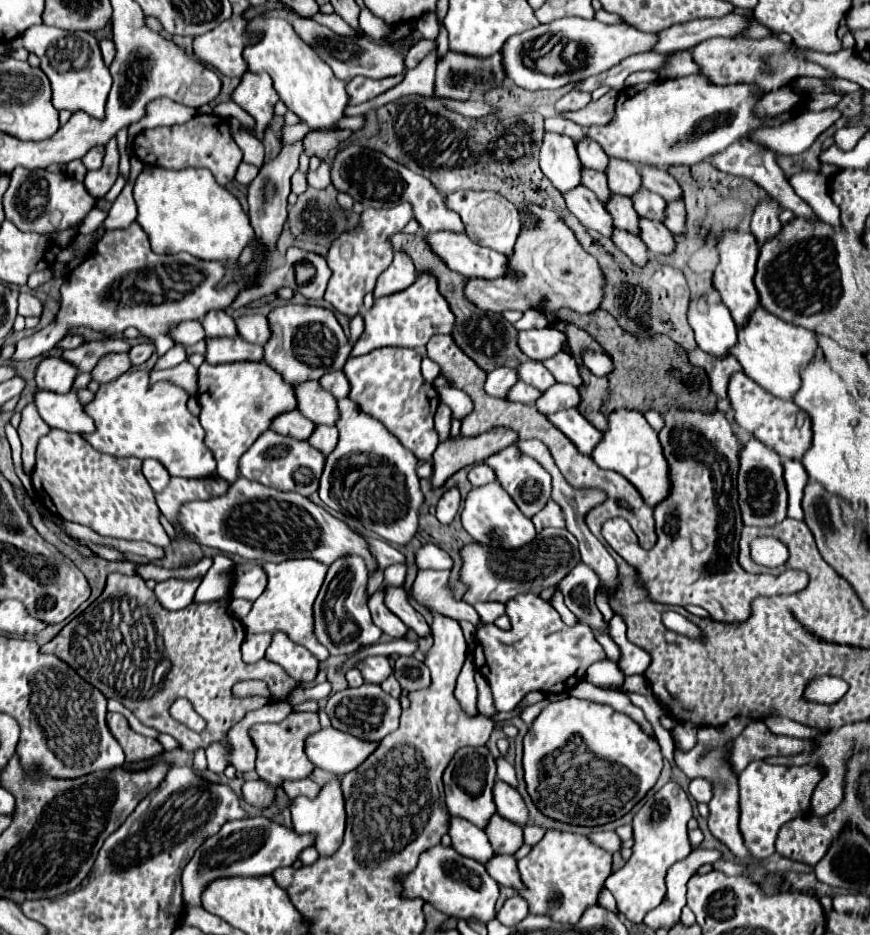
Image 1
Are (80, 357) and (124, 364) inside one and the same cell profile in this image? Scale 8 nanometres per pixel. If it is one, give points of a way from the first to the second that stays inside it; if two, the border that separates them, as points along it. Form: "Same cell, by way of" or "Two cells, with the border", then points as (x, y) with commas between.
Two cells, with the border (89, 372), (92, 372), (94, 370), (94, 367), (98, 364), (100, 357), (103, 357), (104, 355), (106, 355), (106, 353), (128, 353)

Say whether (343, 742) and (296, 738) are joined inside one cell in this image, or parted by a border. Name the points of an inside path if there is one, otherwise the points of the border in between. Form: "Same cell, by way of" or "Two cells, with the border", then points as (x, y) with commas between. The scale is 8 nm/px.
Two cells, with the border (317, 767), (306, 755), (306, 739), (323, 728)

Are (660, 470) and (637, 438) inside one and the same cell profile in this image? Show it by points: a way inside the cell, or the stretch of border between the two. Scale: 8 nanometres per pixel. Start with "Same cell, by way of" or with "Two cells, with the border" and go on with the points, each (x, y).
Same cell, by way of (657, 462)

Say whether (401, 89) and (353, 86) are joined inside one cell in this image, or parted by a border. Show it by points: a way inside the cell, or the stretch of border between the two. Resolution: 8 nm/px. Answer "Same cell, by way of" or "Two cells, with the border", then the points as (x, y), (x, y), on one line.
Two cells, with the border (349, 105), (357, 106), (375, 99), (377, 96), (388, 91), (388, 89), (401, 83), (403, 76)

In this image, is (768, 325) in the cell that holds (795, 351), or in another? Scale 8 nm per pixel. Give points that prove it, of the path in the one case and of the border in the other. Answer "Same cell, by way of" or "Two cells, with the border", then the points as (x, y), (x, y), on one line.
Same cell, by way of (777, 336)

